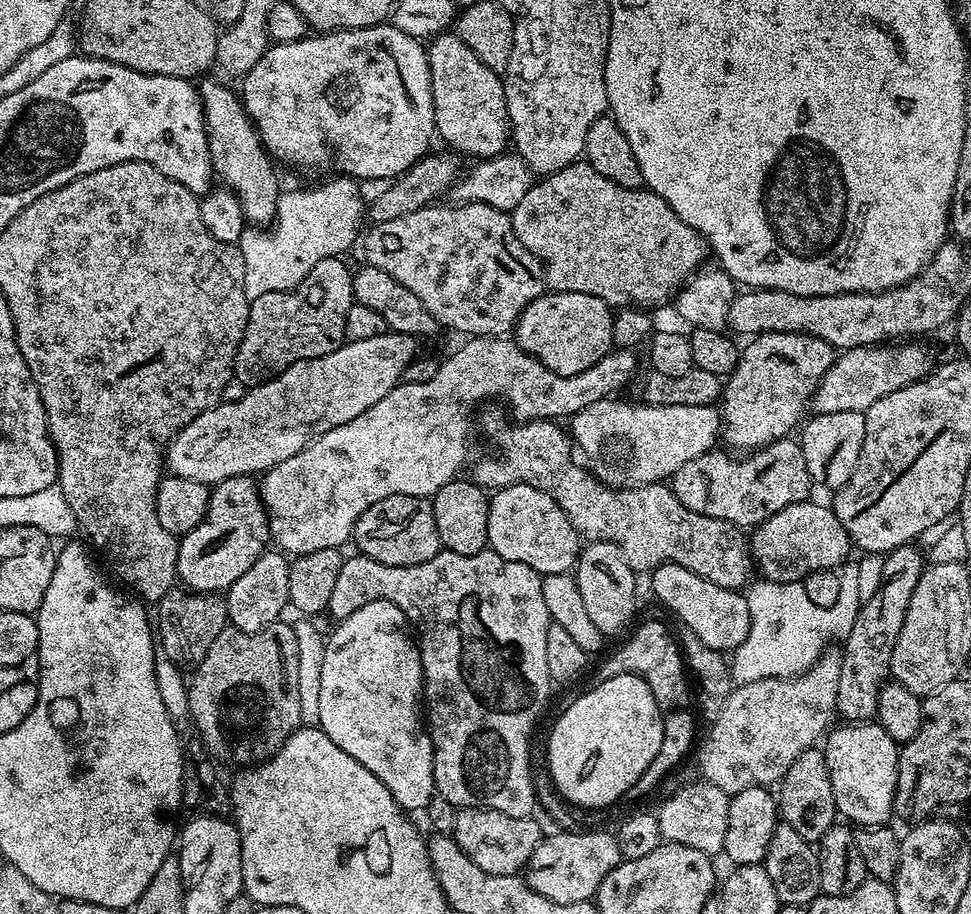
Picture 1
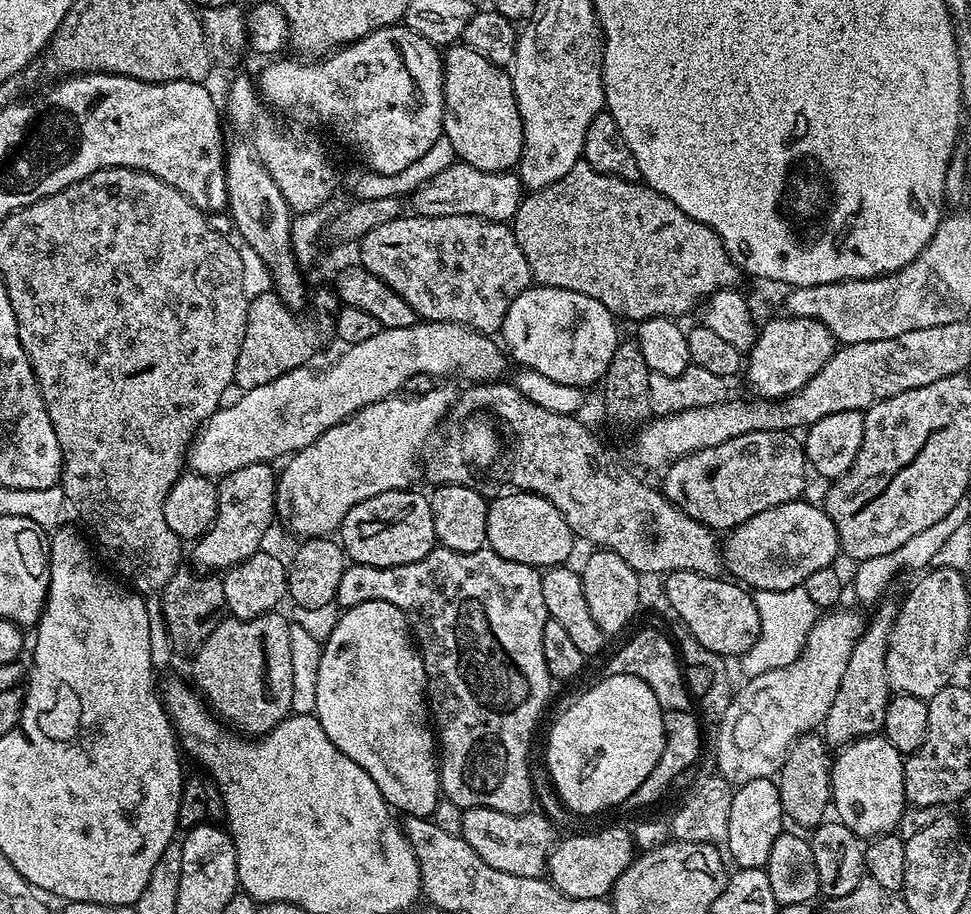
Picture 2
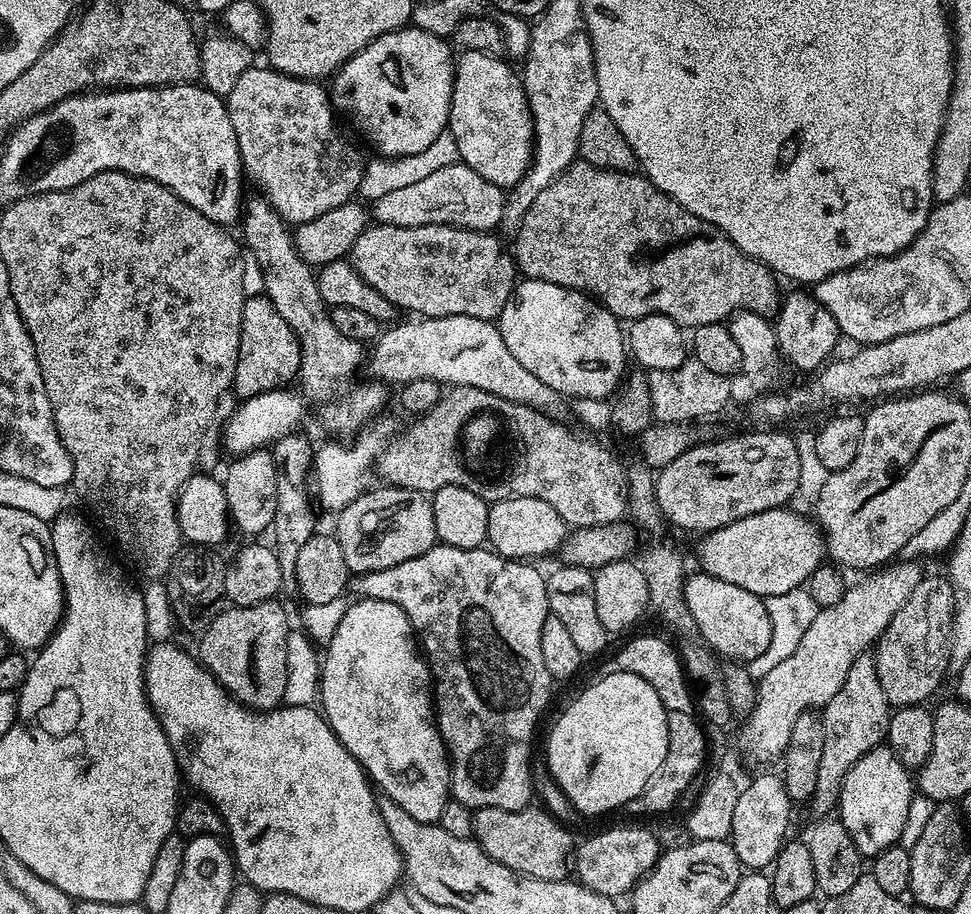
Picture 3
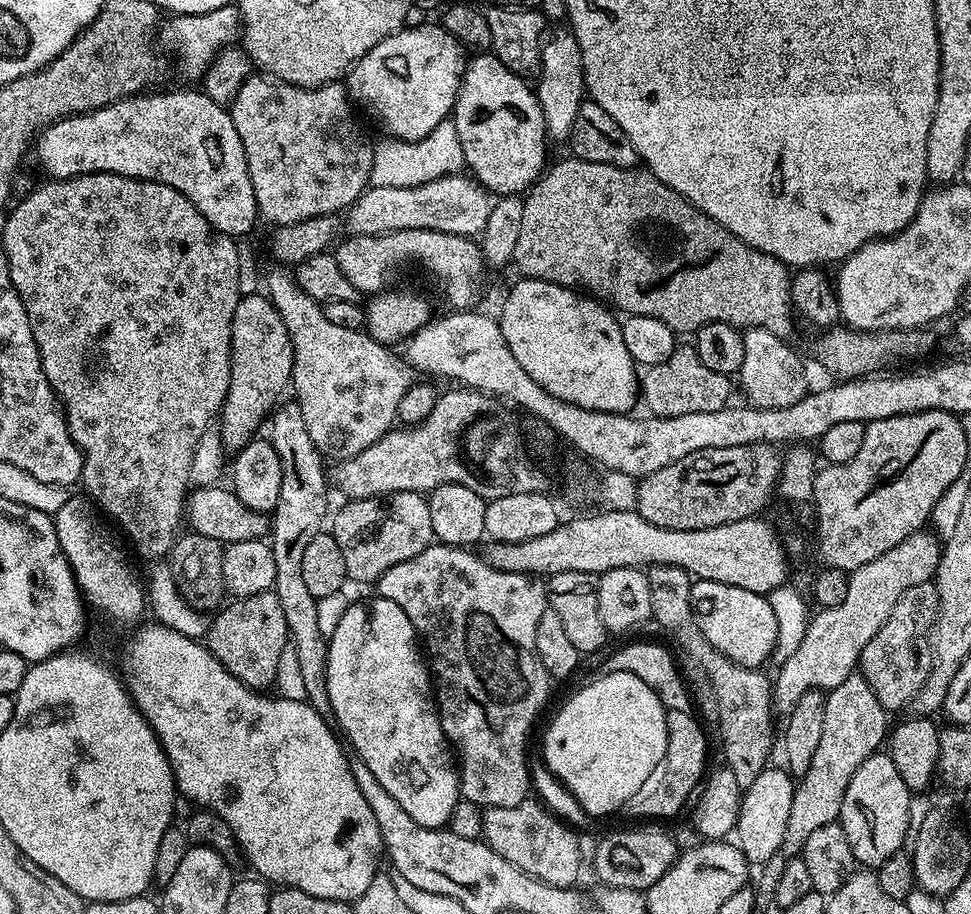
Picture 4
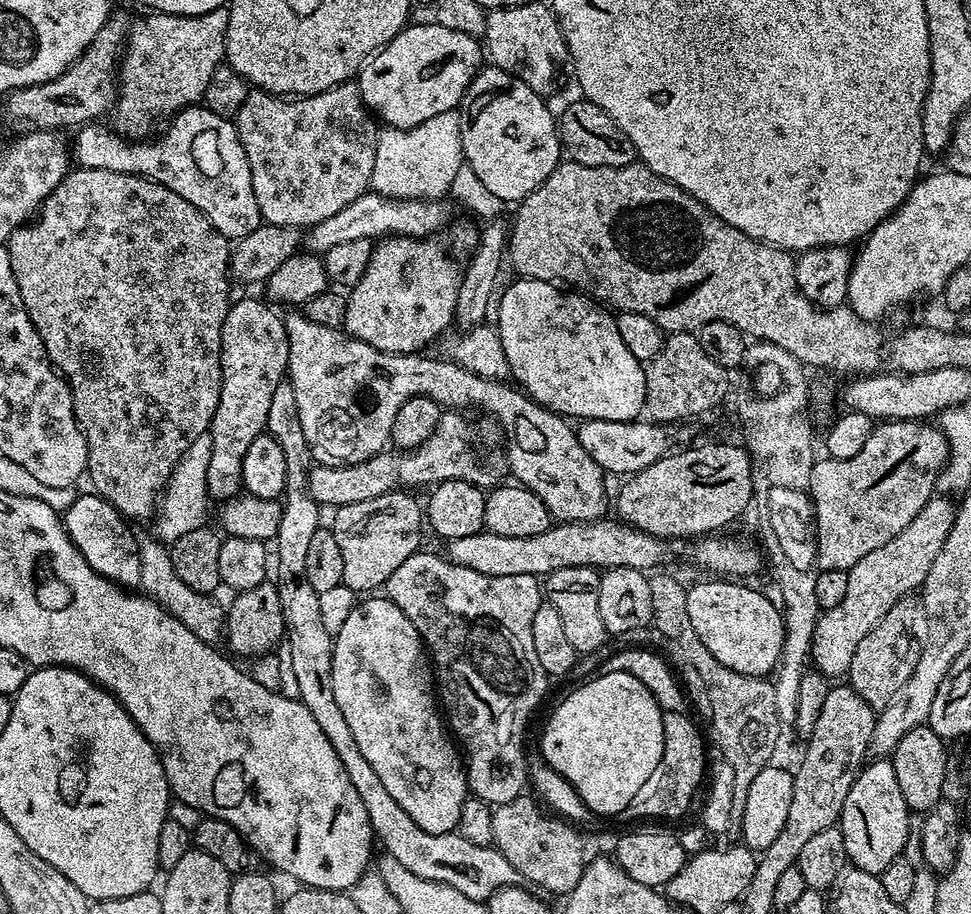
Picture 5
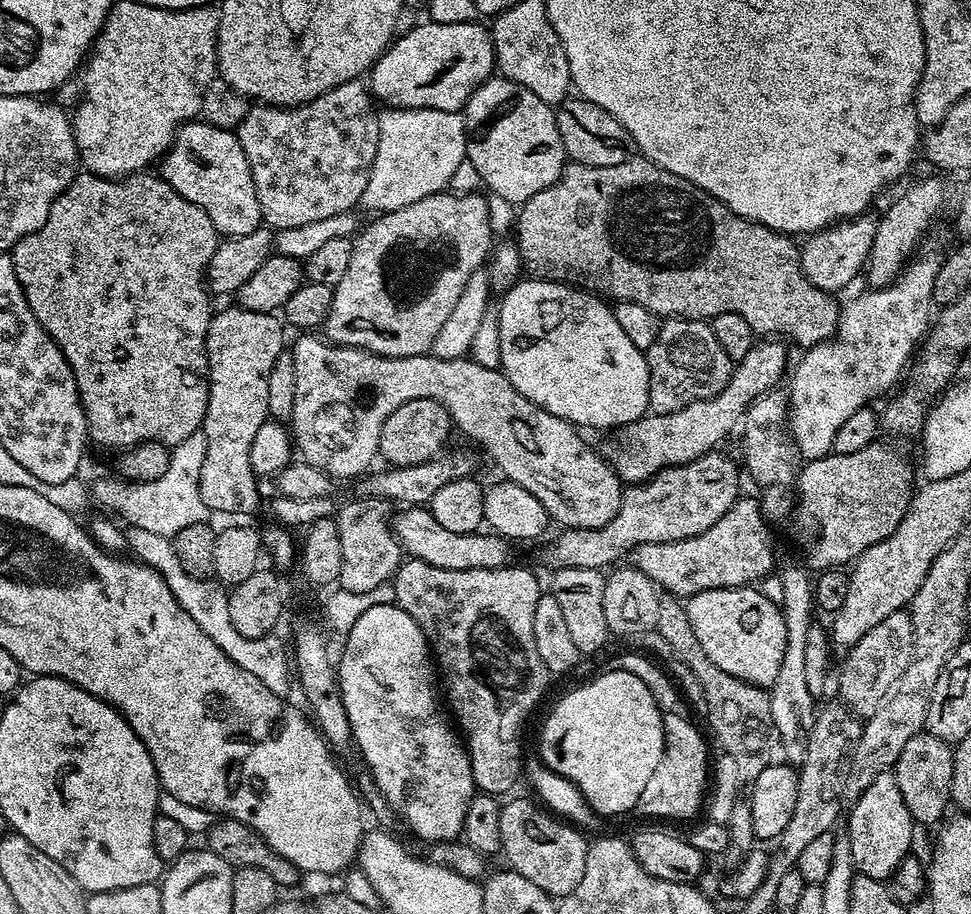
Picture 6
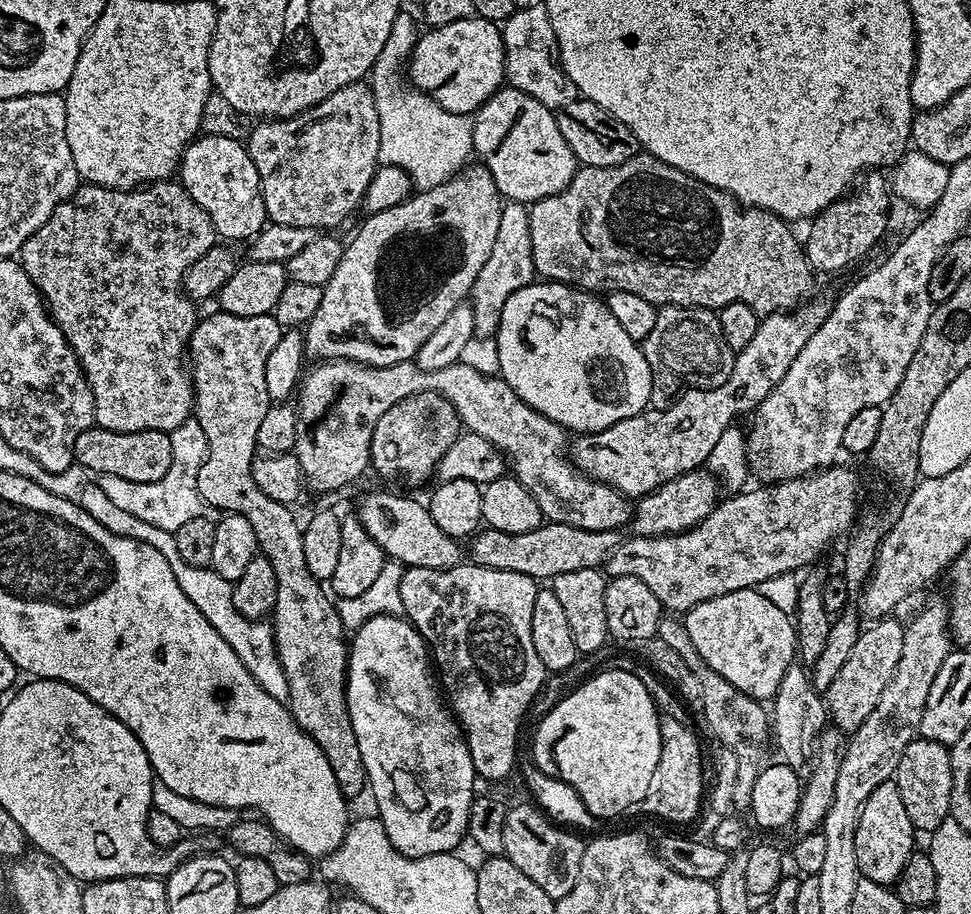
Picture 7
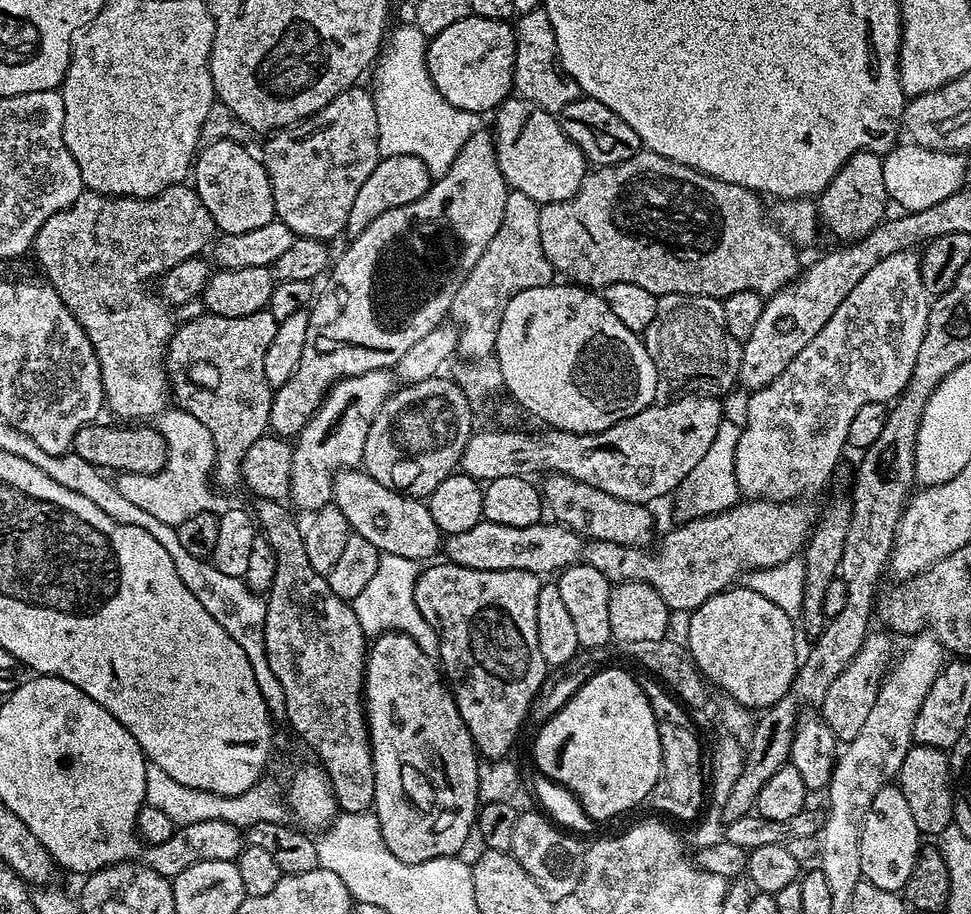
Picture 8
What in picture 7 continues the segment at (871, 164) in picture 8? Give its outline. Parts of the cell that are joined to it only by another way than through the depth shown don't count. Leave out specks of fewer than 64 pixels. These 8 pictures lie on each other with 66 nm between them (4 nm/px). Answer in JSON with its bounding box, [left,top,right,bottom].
[803,171,892,273]

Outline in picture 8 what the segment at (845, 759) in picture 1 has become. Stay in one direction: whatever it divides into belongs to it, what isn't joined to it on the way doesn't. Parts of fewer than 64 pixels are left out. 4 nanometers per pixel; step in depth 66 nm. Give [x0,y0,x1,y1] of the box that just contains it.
[860,783,922,893]

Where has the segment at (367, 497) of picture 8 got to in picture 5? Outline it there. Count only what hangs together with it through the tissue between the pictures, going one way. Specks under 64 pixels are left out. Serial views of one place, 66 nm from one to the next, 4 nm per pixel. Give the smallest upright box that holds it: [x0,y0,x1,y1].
[446,518,762,578]

